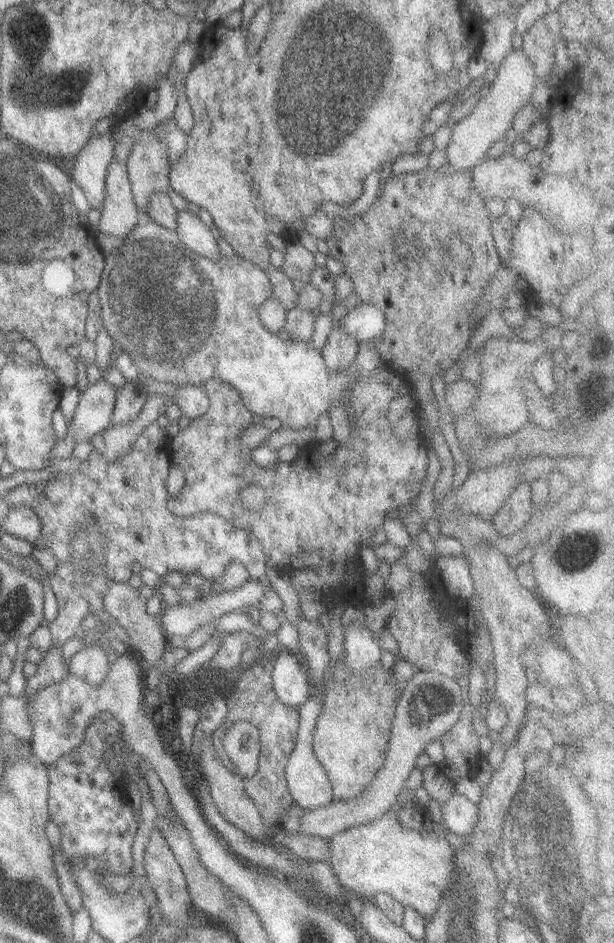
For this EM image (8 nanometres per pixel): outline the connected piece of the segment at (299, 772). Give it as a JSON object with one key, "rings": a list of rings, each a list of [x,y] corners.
{"rings":[[[312,692],[309,698],[296,708],[296,712],[298,713],[298,728],[292,751],[289,753],[286,765],[284,766],[286,790],[291,801],[302,810],[311,810],[312,808],[325,806],[332,802],[328,776],[312,754],[312,732],[314,731],[317,712],[319,712],[317,710],[319,705],[320,700],[318,696],[315,695],[315,692]]]}

